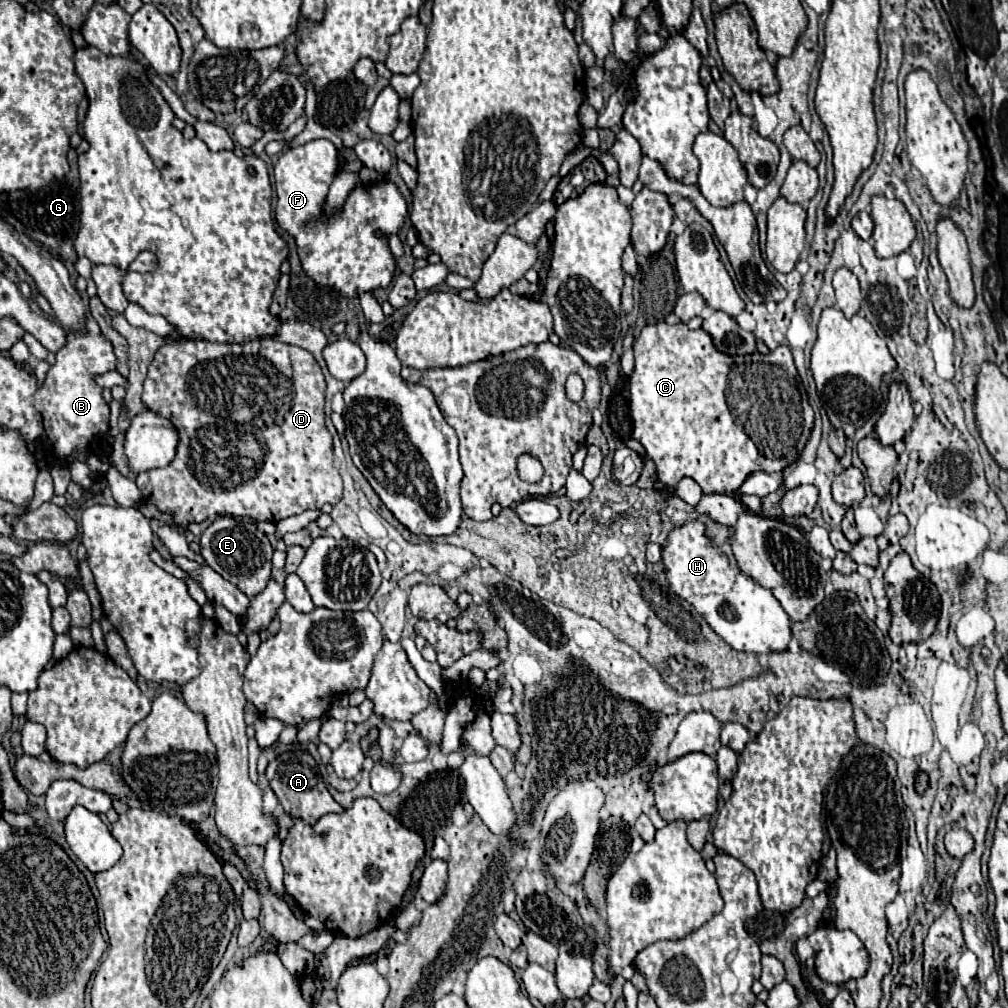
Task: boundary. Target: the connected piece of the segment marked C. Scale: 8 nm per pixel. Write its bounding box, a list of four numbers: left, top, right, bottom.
[629,323,801,495]

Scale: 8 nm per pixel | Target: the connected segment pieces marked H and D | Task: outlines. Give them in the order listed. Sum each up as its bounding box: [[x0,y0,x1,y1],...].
[[663,521,791,655],[135,337,343,533]]

